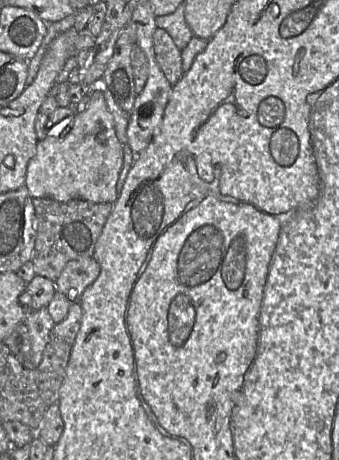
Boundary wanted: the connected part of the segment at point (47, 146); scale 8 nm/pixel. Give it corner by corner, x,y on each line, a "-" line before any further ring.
91,92
87,109
75,114
73,127
66,135
38,141
36,153
28,163
25,186
32,198
114,203
118,198
116,185
123,166
123,151
103,92

